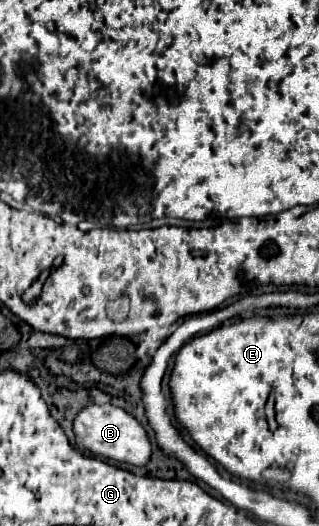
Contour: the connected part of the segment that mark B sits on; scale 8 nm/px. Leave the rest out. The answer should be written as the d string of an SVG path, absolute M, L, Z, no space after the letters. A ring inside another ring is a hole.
M109 403L107 405L87 405L75 417L75 435L77 435L77 445L83 451L95 457L117 461L117 463L129 463L129 465L141 467L141 465L147 465L153 453L145 427L131 413L115 405L109 405Z

